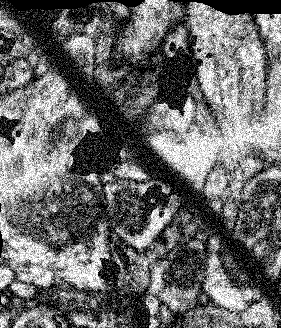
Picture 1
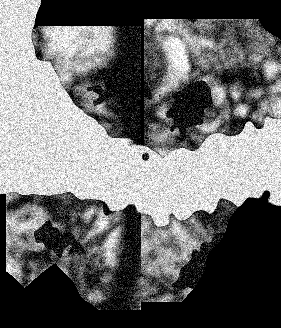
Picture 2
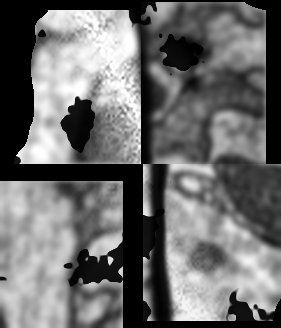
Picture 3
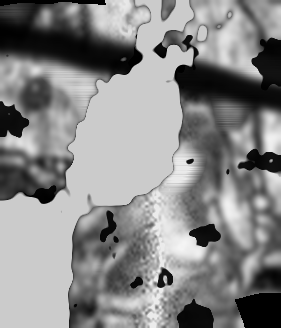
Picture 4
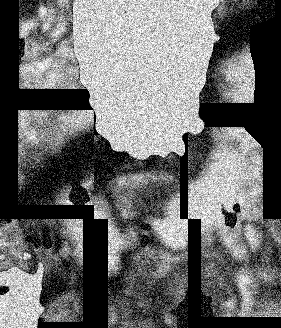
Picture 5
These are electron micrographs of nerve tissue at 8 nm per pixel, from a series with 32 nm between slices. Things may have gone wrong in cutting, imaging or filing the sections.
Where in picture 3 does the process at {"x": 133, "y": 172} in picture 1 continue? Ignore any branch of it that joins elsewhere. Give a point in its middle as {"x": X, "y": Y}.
{"x": 190, "y": 183}

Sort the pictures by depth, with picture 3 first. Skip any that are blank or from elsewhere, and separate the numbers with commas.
3, 4, 5, 2, 1

